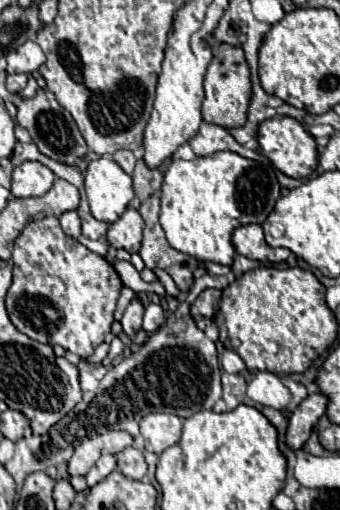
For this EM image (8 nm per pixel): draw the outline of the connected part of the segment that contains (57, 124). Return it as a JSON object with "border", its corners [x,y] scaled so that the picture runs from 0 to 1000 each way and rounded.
{"border":[[[129,171],[129,175],[112,175],[112,182],[88,194],[65,194],[65,190],[47,190],[47,233],[53,233],[53,245],[71,249],[88,269],[94,269],[94,280],[112,288],[112,296],[124,296],[135,308],[171,316],[171,320],[194,320],[206,327],[229,327],[229,312],[253,312],[253,300],[259,300],[259,284],[241,269],[241,261],[229,257],[212,225],[165,198],[159,182]]]}

